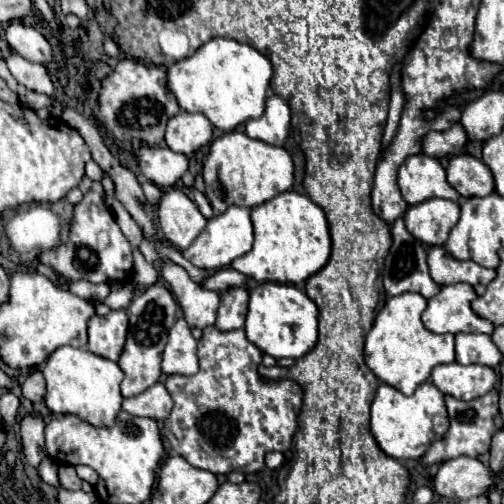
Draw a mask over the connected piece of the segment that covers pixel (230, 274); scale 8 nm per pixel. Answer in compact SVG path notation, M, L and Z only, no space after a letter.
M224 268L224 270L218 270L214 272L202 286L206 290L212 290L212 292L220 292L220 290L226 290L226 288L232 288L232 286L244 286L246 284L246 276L236 272L234 268Z

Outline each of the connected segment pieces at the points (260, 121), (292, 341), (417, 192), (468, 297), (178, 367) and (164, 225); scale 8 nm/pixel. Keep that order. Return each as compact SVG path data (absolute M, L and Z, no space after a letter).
M270 96L264 116L246 122L246 134L272 146L282 146L290 134L290 108L280 96Z
M264 282L250 292L250 304L246 314L246 336L264 354L278 358L300 358L316 346L318 336L318 312L316 304L308 296L290 284Z
M428 154L408 156L398 170L398 186L402 198L414 206L430 198L444 198L444 200L460 200L460 194L448 184L446 170L440 162Z
M448 284L428 300L428 308L422 314L422 322L430 332L436 334L458 334L458 332L482 332L490 334L494 324L472 312L470 304L476 292L470 284Z
M184 318L176 320L176 324L170 330L168 344L162 354L162 372L164 374L184 374L184 376L198 372L196 340Z
M170 188L162 192L158 202L158 222L168 242L184 250L196 240L208 220L182 190Z

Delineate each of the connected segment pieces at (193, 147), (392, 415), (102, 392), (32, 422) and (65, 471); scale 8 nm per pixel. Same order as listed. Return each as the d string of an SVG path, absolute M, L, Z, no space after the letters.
M180 112L168 120L164 142L170 150L188 156L208 144L212 140L212 134L212 122L204 114Z
M432 382L420 384L412 396L404 396L390 384L380 384L376 398L372 402L370 430L380 448L388 456L398 460L402 458L418 460L426 454L432 442L444 436L444 432L448 430L448 412L444 404L444 394Z
M60 346L42 366L46 378L46 406L56 414L76 414L82 420L88 420L92 426L112 426L116 414L122 406L120 382L124 378L122 368L102 356L96 356L88 350L74 346Z
M30 412L20 422L20 436L24 446L24 456L30 466L36 468L40 460L44 460L48 454L44 452L44 418L36 412Z
M60 466L60 484L66 490L82 490L82 488L86 488L84 480L78 478L74 466Z

